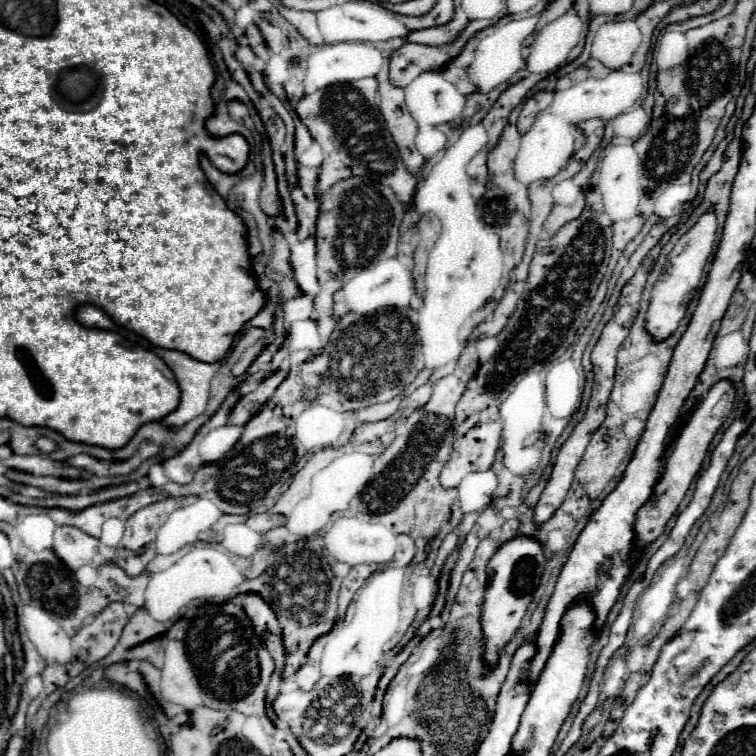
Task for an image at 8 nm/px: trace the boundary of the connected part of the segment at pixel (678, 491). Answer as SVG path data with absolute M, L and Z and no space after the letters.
M729 380L717 382L707 392L707 396L701 400L701 404L693 410L693 414L689 416L685 426L681 428L679 436L675 438L675 442L671 446L669 456L665 458L665 474L661 474L661 482L657 482L657 490L653 490L653 498L649 498L649 502L645 502L645 506L641 506L641 510L637 510L637 526L633 526L637 530L637 554L663 534L669 518L675 514L675 510L679 508L681 500L685 498L693 478L701 470L709 444L711 444L715 432L719 430L719 426L723 424L723 420L729 416L729 412L733 408L733 400L735 400L735 386Z

